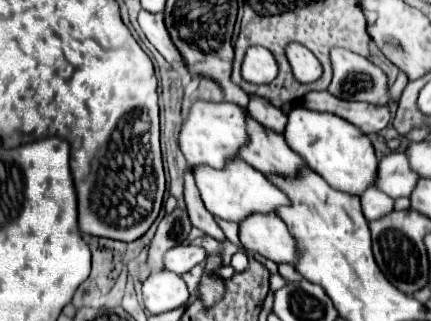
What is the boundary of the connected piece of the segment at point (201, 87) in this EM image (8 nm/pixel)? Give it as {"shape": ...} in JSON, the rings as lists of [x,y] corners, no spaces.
{"shape":[[[194,74],[190,84],[184,88],[184,106],[182,106],[182,114],[188,114],[188,106],[196,100],[224,100],[224,92],[220,88],[220,84],[208,76],[200,76]]]}

